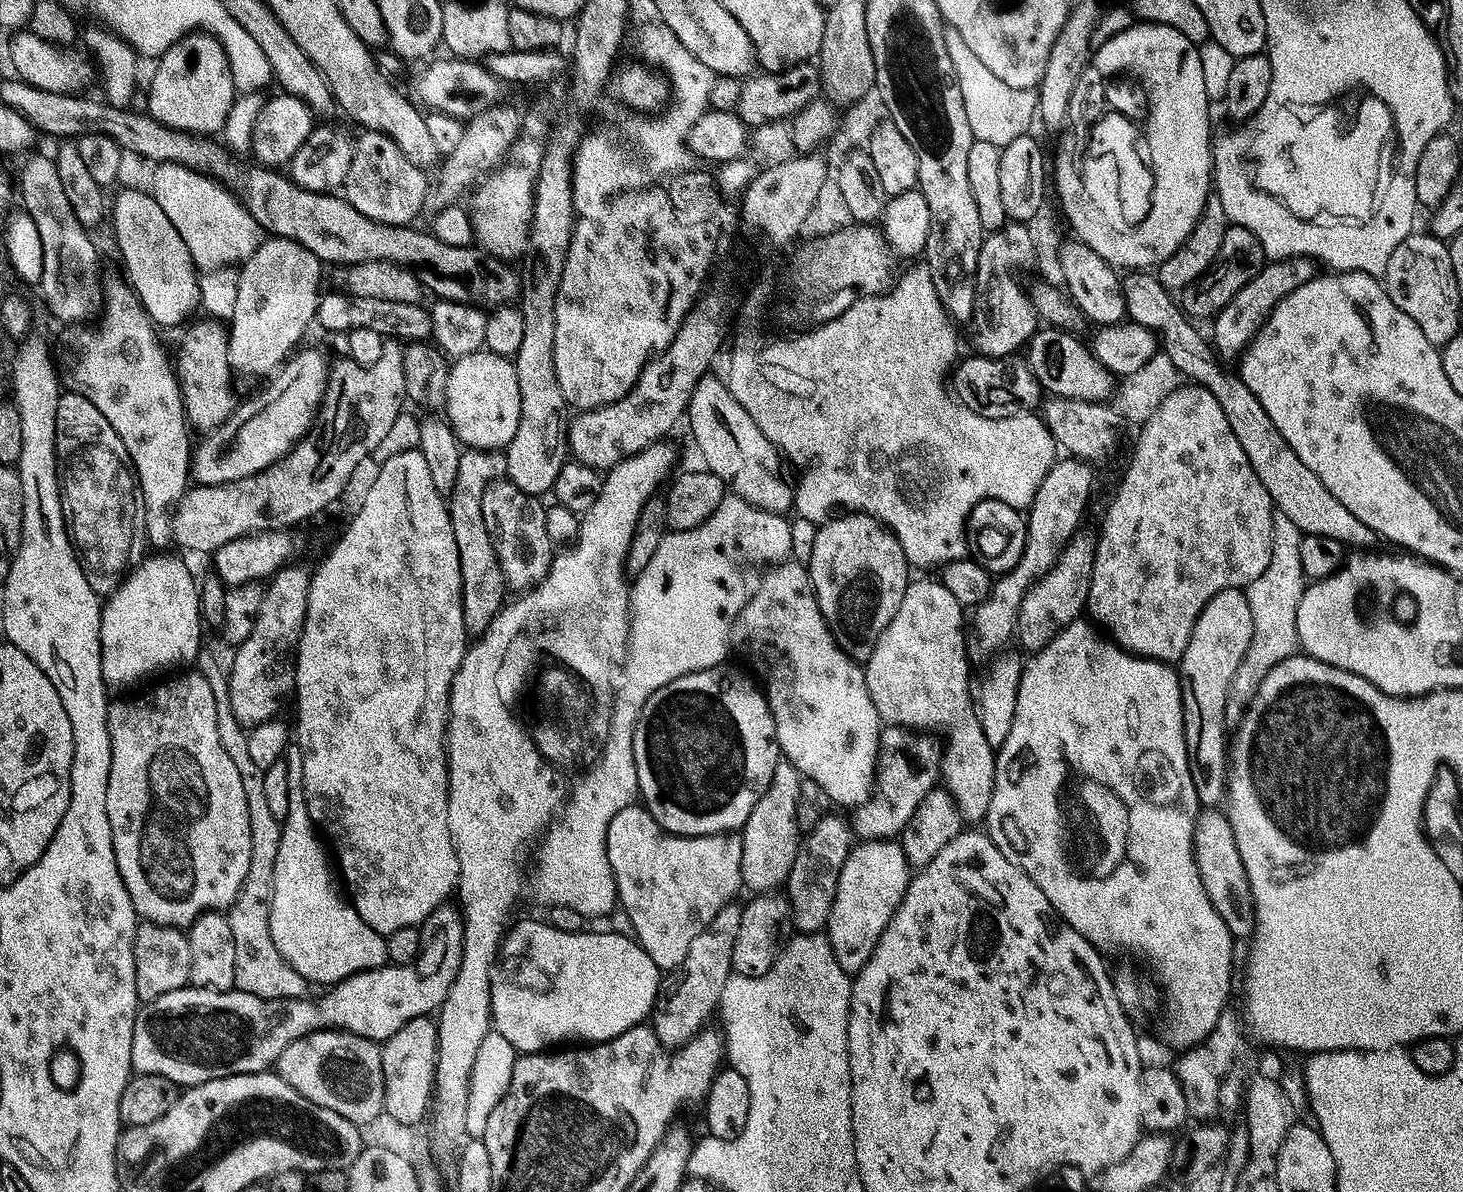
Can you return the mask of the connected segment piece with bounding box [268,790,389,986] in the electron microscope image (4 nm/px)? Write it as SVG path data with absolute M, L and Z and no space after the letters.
M294 790L290 794L290 810L280 826L268 917L270 938L274 938L278 954L282 954L282 958L286 958L286 962L290 962L309 985L331 986L356 972L385 967L389 963L388 942L362 922L356 907L345 899L338 884L336 889L332 872L328 869L329 853L322 840L320 845L319 839L310 810L306 810L306 794L303 790Z

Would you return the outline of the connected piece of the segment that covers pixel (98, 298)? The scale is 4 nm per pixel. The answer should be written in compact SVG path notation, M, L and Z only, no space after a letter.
M51 155L48 156L32 156L24 165L20 168L20 184L18 180L18 200L20 200L24 205L22 205L23 211L28 213L30 218L34 220L35 229L38 230L38 235L42 242L42 274L41 280L38 285L38 291L44 295L44 304L57 316L58 319L64 320L65 325L69 324L80 324L81 322L88 322L88 320L97 315L102 308L102 271L100 272L100 264L96 261L96 244L91 240L89 229L82 226L82 222L78 222L78 217L74 215L74 210L70 207L70 201L66 198L66 189L62 186L62 178L58 178L58 166L56 165L55 159Z

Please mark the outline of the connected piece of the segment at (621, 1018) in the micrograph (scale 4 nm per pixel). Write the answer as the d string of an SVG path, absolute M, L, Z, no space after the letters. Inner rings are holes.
M536 918L536 920L520 920L516 925L513 923L511 927L505 931L500 941L500 951L496 954L496 963L492 966L492 1024L494 1025L495 1031L502 1034L502 1038L506 1038L506 1042L510 1042L510 1046L514 1046L517 1053L520 1054L531 1054L533 1052L542 1052L551 1049L553 1046L560 1046L563 1040L576 1040L572 1042L607 1042L613 1040L618 1034L622 1034L626 1030L630 1030L636 1024L645 1023L649 1019L652 1007L656 1004L656 995L660 989L660 982L662 979L661 968L652 961L650 954L646 954L646 950L637 942L631 935L619 936L616 932L591 932L591 930L585 930L582 932L567 932L566 930L554 930L554 926L545 924L543 919Z

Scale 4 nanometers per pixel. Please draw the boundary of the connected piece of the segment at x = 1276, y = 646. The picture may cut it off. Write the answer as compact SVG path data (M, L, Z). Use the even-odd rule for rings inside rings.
M1276 512L1272 517L1272 553L1270 566L1254 578L1254 582L1246 585L1250 602L1250 618L1254 618L1254 634L1250 638L1250 646L1246 646L1246 654L1242 654L1242 662L1238 662L1238 670L1234 670L1234 678L1230 678L1230 686L1226 690L1226 706L1224 707L1225 725L1235 726L1240 723L1252 695L1255 694L1262 678L1286 658L1297 655L1300 639L1296 629L1298 604L1302 602L1302 594L1306 587L1306 577L1302 570L1302 558L1298 558L1298 546L1302 533L1286 514Z

